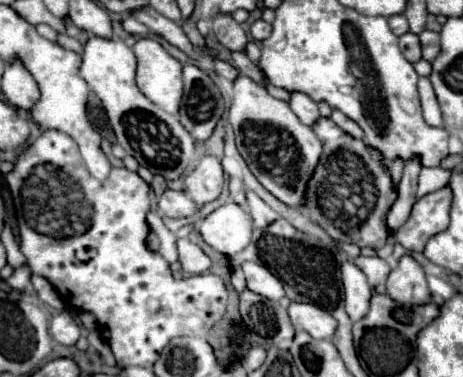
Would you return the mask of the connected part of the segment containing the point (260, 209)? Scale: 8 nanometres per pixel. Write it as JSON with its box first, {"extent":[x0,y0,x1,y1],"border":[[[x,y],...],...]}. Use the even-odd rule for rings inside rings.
{"extent":[246,192,278,228],"border":[[[248,192],[246,198],[248,198],[248,210],[252,214],[256,228],[266,228],[268,224],[272,224],[272,220],[278,218],[278,214],[268,204],[264,204],[254,192]]]}

